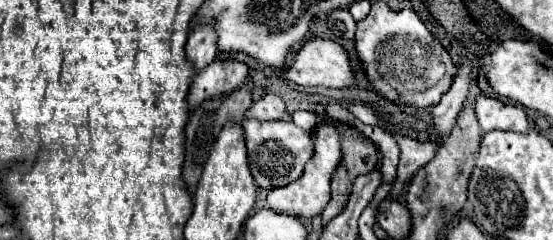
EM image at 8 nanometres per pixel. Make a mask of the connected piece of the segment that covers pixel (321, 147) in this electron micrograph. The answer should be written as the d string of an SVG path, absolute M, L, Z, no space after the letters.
M316 124L312 130L312 140L314 140L314 156L306 162L304 166L304 174L294 180L288 186L282 188L272 188L266 194L266 202L268 206L278 212L278 214L290 214L290 216L298 216L300 220L314 220L324 206L330 202L330 180L336 172L336 168L342 162L342 140L344 138L366 138L370 142L368 136L364 136L364 132L352 124L338 124L338 126L328 126L328 124Z

